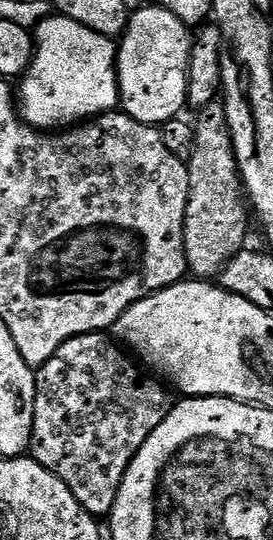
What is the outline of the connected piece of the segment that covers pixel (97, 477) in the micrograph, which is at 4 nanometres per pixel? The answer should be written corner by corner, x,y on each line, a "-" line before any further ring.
100,331
71,337
63,345
59,345
57,352
36,372
32,458
51,473
55,473
55,477
59,477
59,481
63,481
63,485
71,489
79,505
83,505
83,509
87,509
94,517
105,517
112,512
131,461
137,456
147,437
151,437
151,433
155,433
155,429
163,425
169,410
175,406
174,400
169,400
169,395
165,392
166,384
158,381
152,374
149,376
144,373
149,374
108,334

